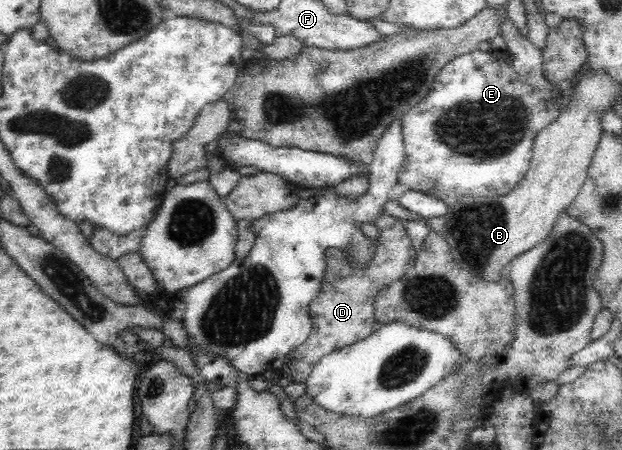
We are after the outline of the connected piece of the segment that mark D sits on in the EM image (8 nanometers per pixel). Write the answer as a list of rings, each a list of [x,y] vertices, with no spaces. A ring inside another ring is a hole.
[[[382,214],[379,218],[375,218],[373,224],[380,231],[380,239],[376,241],[376,255],[372,255],[371,261],[366,266],[354,266],[348,260],[346,250],[327,249],[327,270],[319,293],[309,307],[313,325],[311,333],[302,345],[289,353],[280,368],[276,368],[272,375],[267,375],[269,380],[303,383],[312,368],[327,353],[362,341],[374,332],[372,327],[377,321],[374,315],[375,298],[390,282],[404,277],[413,267],[416,250],[406,234],[403,220]]]

